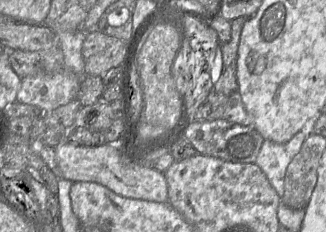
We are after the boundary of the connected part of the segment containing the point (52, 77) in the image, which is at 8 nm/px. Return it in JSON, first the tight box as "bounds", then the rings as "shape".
{"bounds":[16,69,80,111],"shape":[[[66,69],[57,74],[27,76],[21,79],[16,102],[53,111],[77,99],[80,77]]]}

